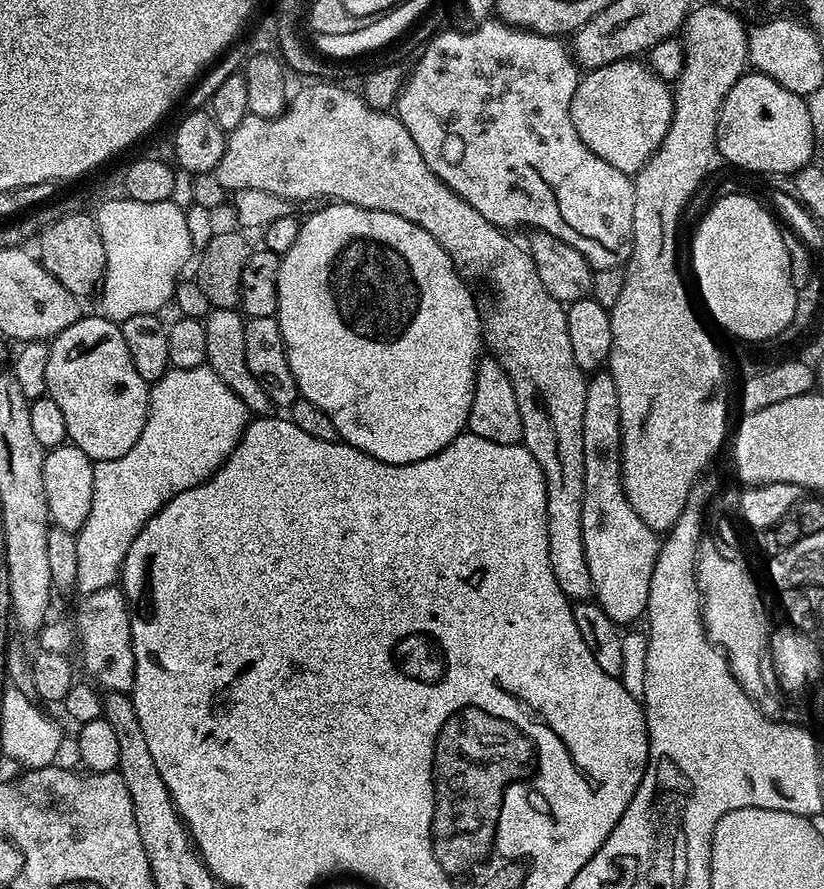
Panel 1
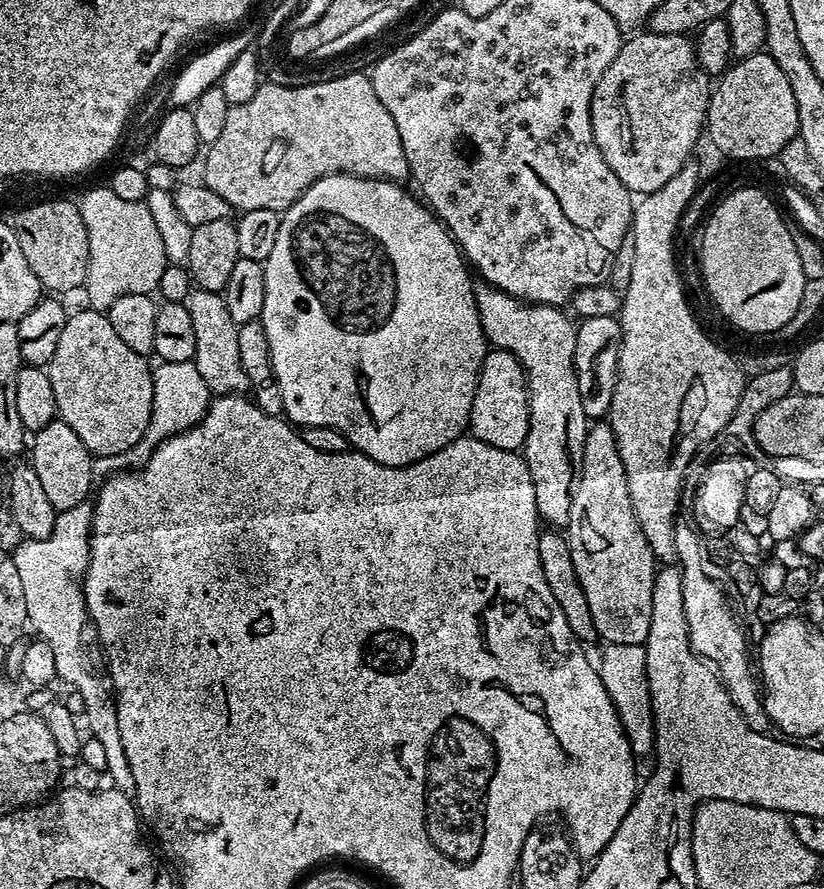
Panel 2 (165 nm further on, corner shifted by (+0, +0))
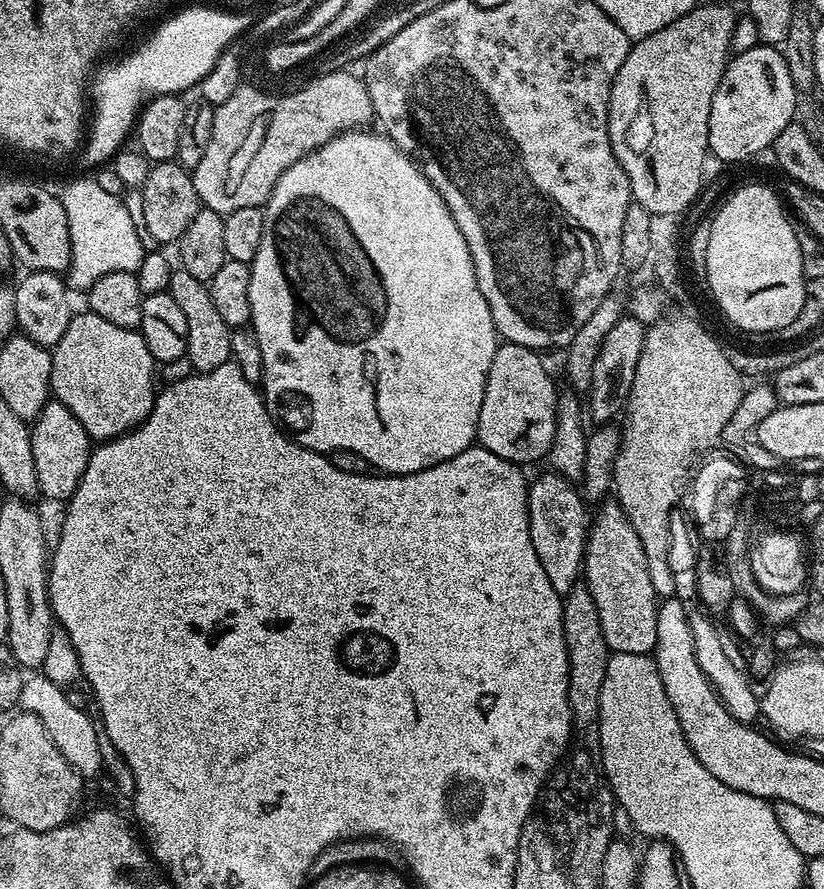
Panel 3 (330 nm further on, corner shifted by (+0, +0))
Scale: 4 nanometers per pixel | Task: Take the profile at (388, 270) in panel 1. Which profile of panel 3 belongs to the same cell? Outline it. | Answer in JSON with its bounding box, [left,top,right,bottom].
[250,130,498,476]

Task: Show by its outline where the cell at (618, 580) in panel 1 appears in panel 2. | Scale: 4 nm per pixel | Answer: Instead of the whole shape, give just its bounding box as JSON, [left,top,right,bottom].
[566,422,658,645]

